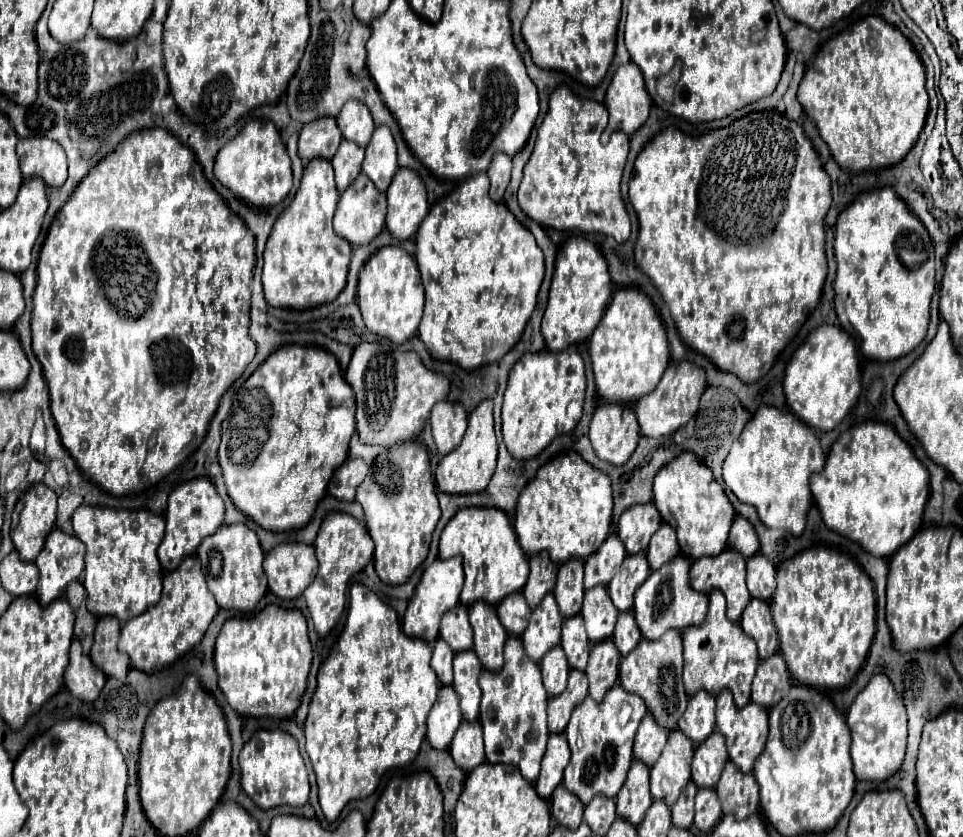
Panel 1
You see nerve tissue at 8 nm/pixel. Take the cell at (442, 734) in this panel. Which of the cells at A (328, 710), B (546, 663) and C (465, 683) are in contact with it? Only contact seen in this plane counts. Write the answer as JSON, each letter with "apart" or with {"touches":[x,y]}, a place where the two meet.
{"A":{"touches":[429,712]},"B":"apart","C":{"touches":[459,701]}}

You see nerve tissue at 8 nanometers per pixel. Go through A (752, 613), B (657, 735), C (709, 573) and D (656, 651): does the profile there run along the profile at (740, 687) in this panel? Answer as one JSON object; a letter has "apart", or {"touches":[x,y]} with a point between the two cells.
{"A":{"touches":[752,638]},"B":"apart","C":{"touches":[726,604]},"D":{"touches":[682,664]}}

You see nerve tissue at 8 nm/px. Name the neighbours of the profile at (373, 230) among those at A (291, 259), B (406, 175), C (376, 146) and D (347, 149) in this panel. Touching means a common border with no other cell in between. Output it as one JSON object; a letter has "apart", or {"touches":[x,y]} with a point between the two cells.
{"A":{"touches":[333,226]},"B":{"touches":[386,212]},"C":{"touches":[372,182]},"D":{"touches":[351,182]}}

